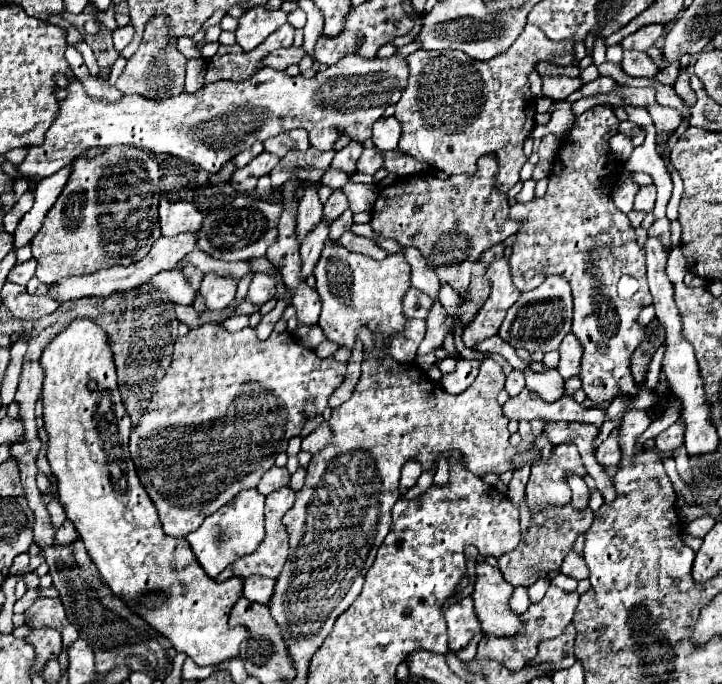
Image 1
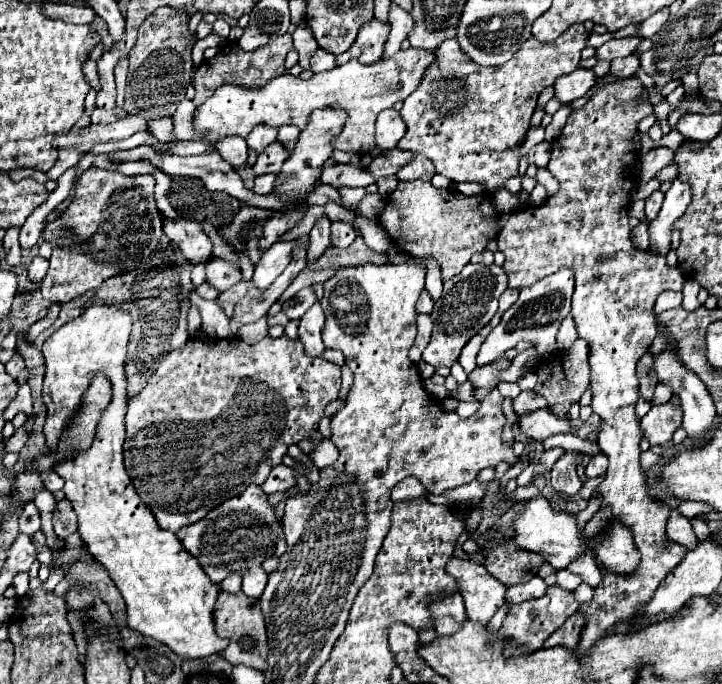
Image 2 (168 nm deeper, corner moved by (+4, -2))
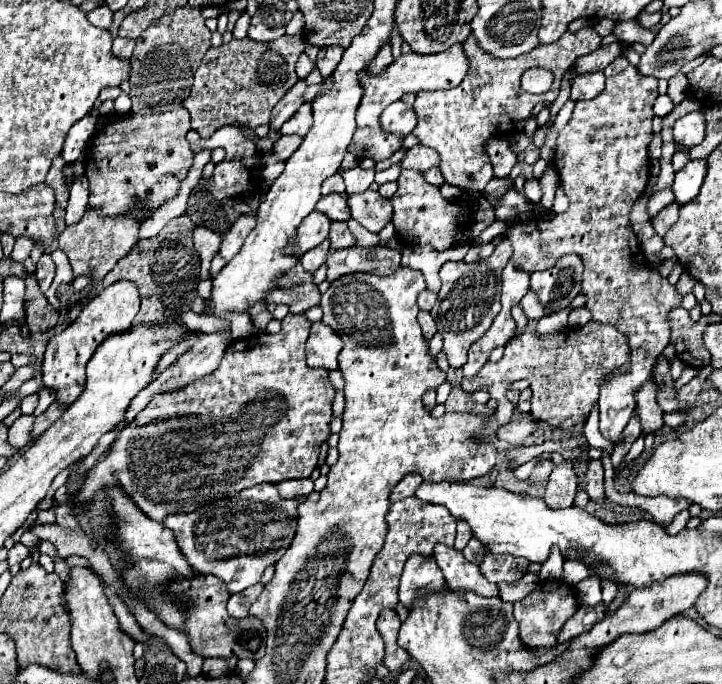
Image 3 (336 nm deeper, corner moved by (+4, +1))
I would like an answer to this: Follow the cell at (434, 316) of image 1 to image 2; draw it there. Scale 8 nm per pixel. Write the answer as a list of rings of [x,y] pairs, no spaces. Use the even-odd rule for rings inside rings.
[[[469,263],[455,279],[445,281],[445,287],[451,287],[455,291],[451,291],[451,297],[445,295],[439,301],[435,301],[435,307],[431,313],[433,337],[427,349],[423,351],[423,361],[433,367],[439,367],[439,365],[451,367],[459,359],[463,345],[491,321],[491,317],[497,313],[497,299],[507,289],[507,273],[503,267],[495,263],[489,267],[479,263],[477,265]],[[459,285],[473,285],[473,287],[459,287]]]

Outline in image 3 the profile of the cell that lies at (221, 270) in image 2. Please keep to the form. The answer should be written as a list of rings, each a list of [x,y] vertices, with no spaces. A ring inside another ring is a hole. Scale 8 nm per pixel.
[[[241,216],[241,218],[233,224],[233,228],[227,232],[227,236],[223,238],[221,248],[219,248],[219,256],[221,256],[225,262],[231,262],[231,260],[239,254],[245,238],[247,238],[247,234],[253,230],[253,226],[255,226],[255,216]]]

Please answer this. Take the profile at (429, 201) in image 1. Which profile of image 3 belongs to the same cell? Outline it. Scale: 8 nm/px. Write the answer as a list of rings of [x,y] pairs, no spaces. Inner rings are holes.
[[[405,170],[397,178],[397,192],[391,198],[393,204],[393,226],[395,232],[405,240],[405,244],[431,244],[435,250],[447,250],[455,246],[463,234],[463,230],[471,224],[473,208],[445,200],[437,186],[431,186],[423,180],[423,174],[417,170]]]

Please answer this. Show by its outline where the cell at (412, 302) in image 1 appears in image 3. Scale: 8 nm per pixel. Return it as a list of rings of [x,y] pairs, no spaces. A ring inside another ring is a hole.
[[[423,290],[423,292],[419,294],[419,298],[417,298],[417,304],[419,304],[421,310],[431,310],[433,304],[435,304],[435,300],[437,300],[437,294],[435,294],[435,292]]]

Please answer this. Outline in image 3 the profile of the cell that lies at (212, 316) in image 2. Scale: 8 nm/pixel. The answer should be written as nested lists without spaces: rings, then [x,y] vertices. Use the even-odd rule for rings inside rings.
[[[225,314],[223,320],[229,320],[231,322],[231,336],[233,340],[239,340],[239,338],[247,338],[253,334],[253,322],[247,314]]]

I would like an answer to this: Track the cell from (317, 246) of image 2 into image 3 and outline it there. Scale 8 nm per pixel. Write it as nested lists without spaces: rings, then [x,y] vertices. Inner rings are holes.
[[[323,240],[315,250],[309,250],[309,252],[303,256],[303,260],[301,260],[303,268],[305,268],[307,272],[315,272],[315,270],[325,262],[327,252],[329,252],[329,240]]]

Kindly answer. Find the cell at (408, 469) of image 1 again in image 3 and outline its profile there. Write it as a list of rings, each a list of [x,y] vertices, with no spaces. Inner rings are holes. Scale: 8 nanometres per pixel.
[[[407,474],[391,492],[391,502],[399,502],[403,498],[415,496],[417,488],[423,484],[423,478],[419,474]]]

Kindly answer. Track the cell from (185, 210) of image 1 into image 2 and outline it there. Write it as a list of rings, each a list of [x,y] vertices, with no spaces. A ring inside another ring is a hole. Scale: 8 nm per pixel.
[[[165,219],[163,231],[181,249],[189,263],[207,263],[211,259],[211,239],[203,233],[201,223],[187,219]]]

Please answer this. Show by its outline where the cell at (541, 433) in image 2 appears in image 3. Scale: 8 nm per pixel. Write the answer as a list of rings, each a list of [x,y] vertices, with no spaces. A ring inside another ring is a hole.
[[[525,414],[521,420],[511,421],[505,424],[505,428],[498,428],[496,437],[500,440],[507,440],[513,446],[523,444],[525,438],[529,438],[539,426],[539,420],[535,420],[531,414]]]

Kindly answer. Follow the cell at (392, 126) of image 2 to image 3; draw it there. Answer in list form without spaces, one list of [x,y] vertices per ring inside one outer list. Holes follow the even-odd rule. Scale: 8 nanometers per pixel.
[[[393,102],[391,106],[387,106],[381,114],[381,128],[387,134],[395,134],[395,136],[407,136],[411,134],[411,130],[415,128],[415,112],[413,106],[399,102]]]

